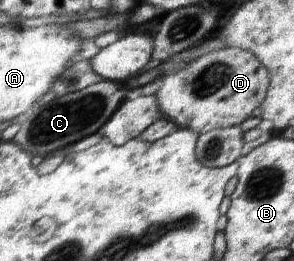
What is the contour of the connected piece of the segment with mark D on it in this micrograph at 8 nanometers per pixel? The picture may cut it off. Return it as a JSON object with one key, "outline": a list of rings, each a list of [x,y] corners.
{"outline":[[[223,48],[183,63],[175,73],[163,78],[155,97],[162,116],[200,135],[215,128],[240,126],[264,101],[271,85],[268,68],[251,51]]]}

